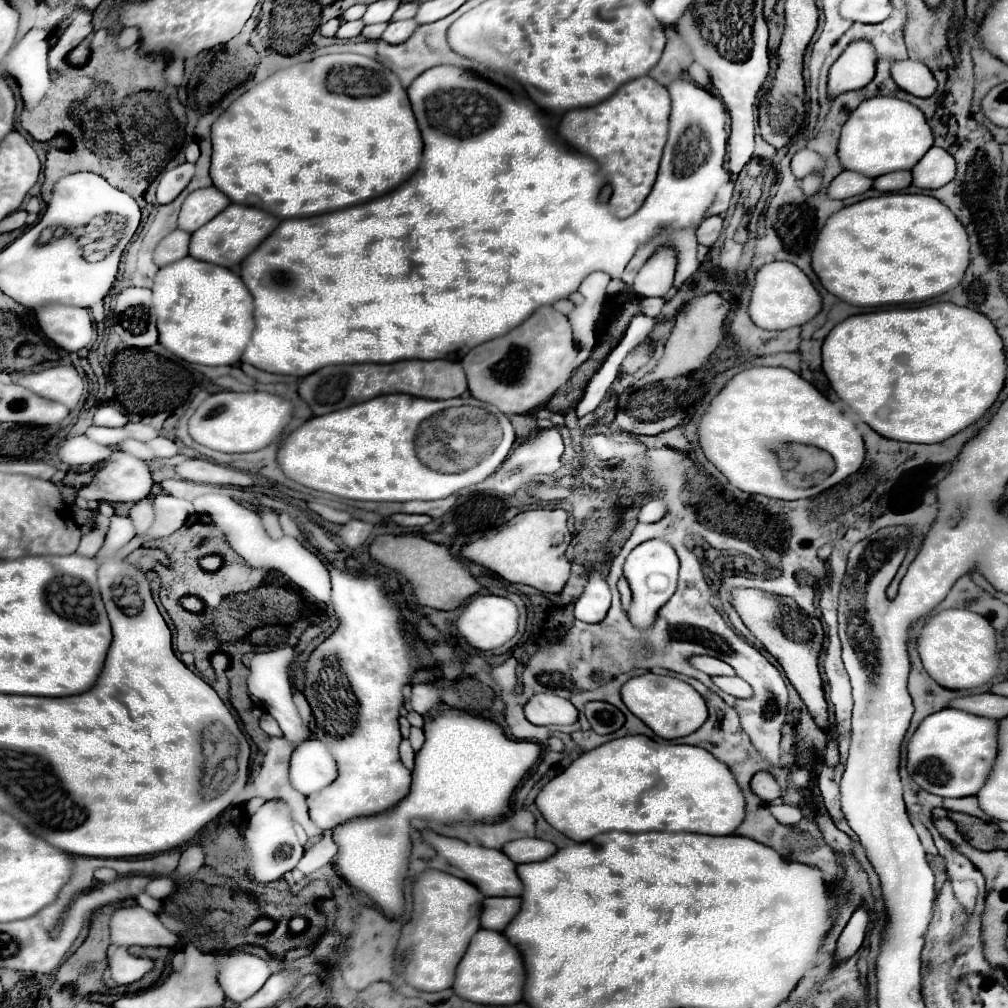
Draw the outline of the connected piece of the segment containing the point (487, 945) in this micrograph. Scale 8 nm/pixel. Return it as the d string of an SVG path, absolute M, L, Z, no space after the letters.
M478 930L456 970L452 990L464 1000L490 1006L510 1006L522 1000L522 984L526 982L526 970L520 952L502 932Z

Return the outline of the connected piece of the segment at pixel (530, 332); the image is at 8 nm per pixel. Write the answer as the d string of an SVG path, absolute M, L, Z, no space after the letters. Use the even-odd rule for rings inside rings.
M544 306L544 310L552 310L550 322L534 328L518 326L500 338L472 348L462 358L462 368L468 376L468 390L474 398L494 404L504 414L526 414L548 402L554 392L568 382L578 356L572 328L568 318L552 306Z

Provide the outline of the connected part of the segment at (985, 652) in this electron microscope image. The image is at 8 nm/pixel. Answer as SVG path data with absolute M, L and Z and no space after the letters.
M944 610L932 616L920 632L918 654L926 672L950 690L974 690L988 684L998 672L996 632L990 622L970 610Z

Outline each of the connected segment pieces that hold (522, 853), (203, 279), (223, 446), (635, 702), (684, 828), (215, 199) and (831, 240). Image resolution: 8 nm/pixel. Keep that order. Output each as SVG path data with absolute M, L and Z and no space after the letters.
M522 838L522 840L508 842L504 846L504 854L508 858L512 858L516 864L542 862L542 860L554 856L556 850L558 848L552 842L546 842L546 840L540 840L540 838Z
M186 256L158 270L152 292L154 292L154 310L158 316L158 334L160 334L158 342L168 352L172 352L184 362L202 366L226 366L226 364L232 366L240 362L240 356L254 330L254 298L250 298L250 292L238 274L230 272L228 268Z
M218 392L208 396L190 418L190 436L218 452L256 452L272 444L292 418L292 402L268 392Z
M652 672L630 678L622 686L622 702L628 706L628 710L634 716L638 716L646 726L650 726L660 738L666 740L692 734L708 718L708 708L704 698L690 684L672 676L656 676Z
M624 736L624 738L616 738L612 742L606 742L590 752L586 752L584 756L580 756L578 760L574 760L560 776L552 778L538 794L536 798L536 806L538 810L544 814L546 822L550 826L554 826L558 832L566 834L568 838L576 840L576 842L586 842L596 834L602 832L610 832L610 830L622 830L622 832L650 832L650 830L660 830L660 832L698 832L698 834L716 834L716 836L726 836L732 834L740 824L742 818L746 816L746 802L742 798L742 790L734 778L734 774L730 774L730 768L724 762L718 762L718 758L714 758L708 750L702 750L698 746L684 746L684 744L656 744L656 740L646 738L646 736Z
M216 186L194 190L182 204L182 210L178 216L178 228L192 234L194 230L210 222L214 214L220 214L228 204L230 204L230 198L222 194Z
M882 194L878 198L866 198L862 202L856 202L852 206L844 206L840 212L836 212L834 216L828 218L826 226L822 228L822 232L818 234L818 242L814 246L814 254L812 254L812 268L818 274L822 286L838 296L840 300L852 304L852 306L894 306L894 304L912 304L924 302L928 298L936 298L944 292L950 292L952 288L956 288L966 272L970 264L970 242L968 242L968 234L964 230L964 226L958 222L958 218L950 212L948 206L944 206L940 200L926 196L926 194Z

